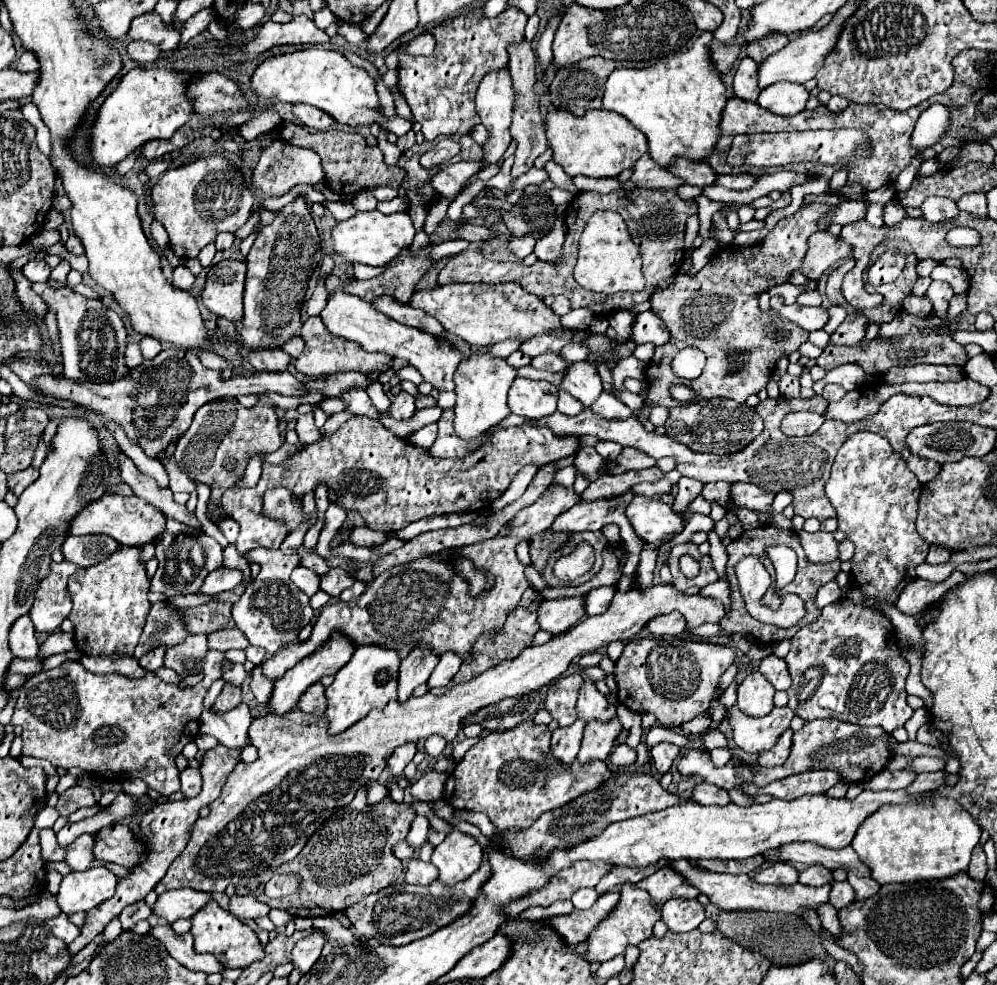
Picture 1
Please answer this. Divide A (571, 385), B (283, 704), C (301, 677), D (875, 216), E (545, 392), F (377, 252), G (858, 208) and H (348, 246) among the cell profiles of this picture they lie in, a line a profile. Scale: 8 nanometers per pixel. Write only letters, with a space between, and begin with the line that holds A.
A
B C
D
E
F H
G

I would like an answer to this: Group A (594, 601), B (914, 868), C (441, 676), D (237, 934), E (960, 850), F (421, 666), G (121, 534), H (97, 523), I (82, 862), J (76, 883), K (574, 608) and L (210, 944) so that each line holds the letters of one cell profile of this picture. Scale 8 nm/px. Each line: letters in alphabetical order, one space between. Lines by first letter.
A
B E
C
D L
F
G H
I
J
K

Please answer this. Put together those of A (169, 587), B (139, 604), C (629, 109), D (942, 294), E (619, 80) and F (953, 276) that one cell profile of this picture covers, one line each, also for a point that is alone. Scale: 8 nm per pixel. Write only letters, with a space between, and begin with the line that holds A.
A
B
C E
D
F

